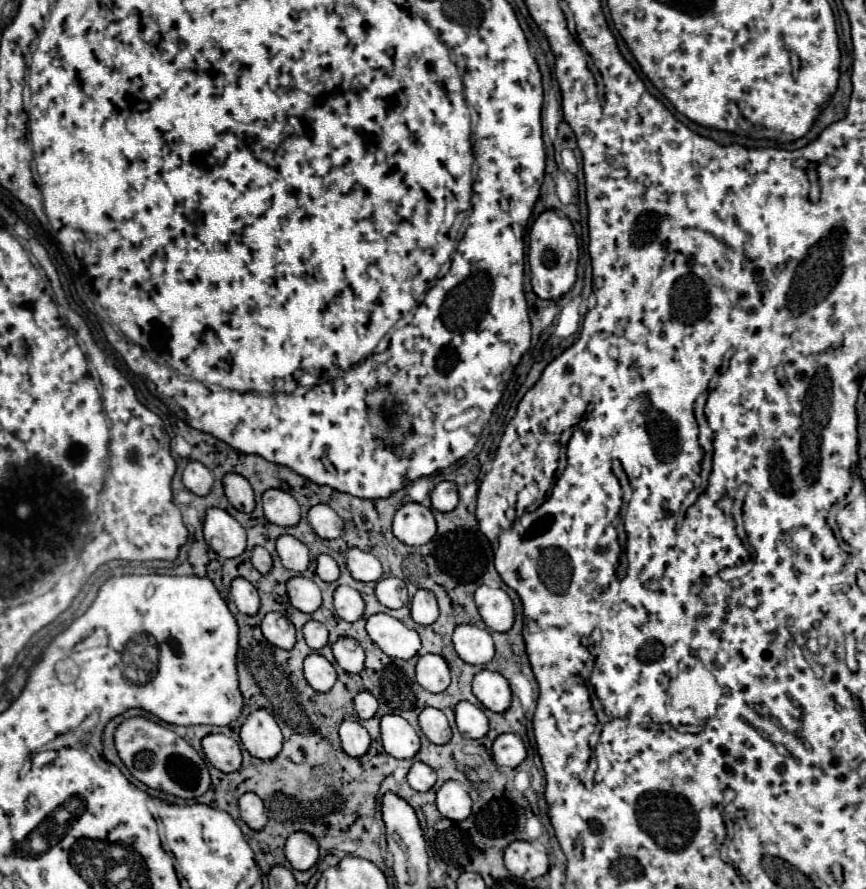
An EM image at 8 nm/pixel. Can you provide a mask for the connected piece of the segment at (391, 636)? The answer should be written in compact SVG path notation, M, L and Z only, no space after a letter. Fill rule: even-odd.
M378 613L368 617L366 631L370 639L390 657L394 659L410 659L420 651L420 635L406 627L402 621Z

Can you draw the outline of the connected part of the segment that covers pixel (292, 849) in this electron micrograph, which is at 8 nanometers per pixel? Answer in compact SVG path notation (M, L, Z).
M298 831L292 833L286 841L286 859L290 865L298 871L308 871L316 861L318 861L318 843L312 835Z

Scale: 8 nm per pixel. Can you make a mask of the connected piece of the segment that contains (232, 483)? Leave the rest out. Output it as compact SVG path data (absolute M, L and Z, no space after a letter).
M226 475L224 477L224 493L234 509L244 511L244 513L254 511L254 507L256 507L254 491L242 475Z

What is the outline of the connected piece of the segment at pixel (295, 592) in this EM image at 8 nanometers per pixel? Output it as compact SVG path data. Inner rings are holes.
M300 575L288 581L288 597L290 597L292 607L308 615L312 615L322 605L322 595L320 595L318 585Z

